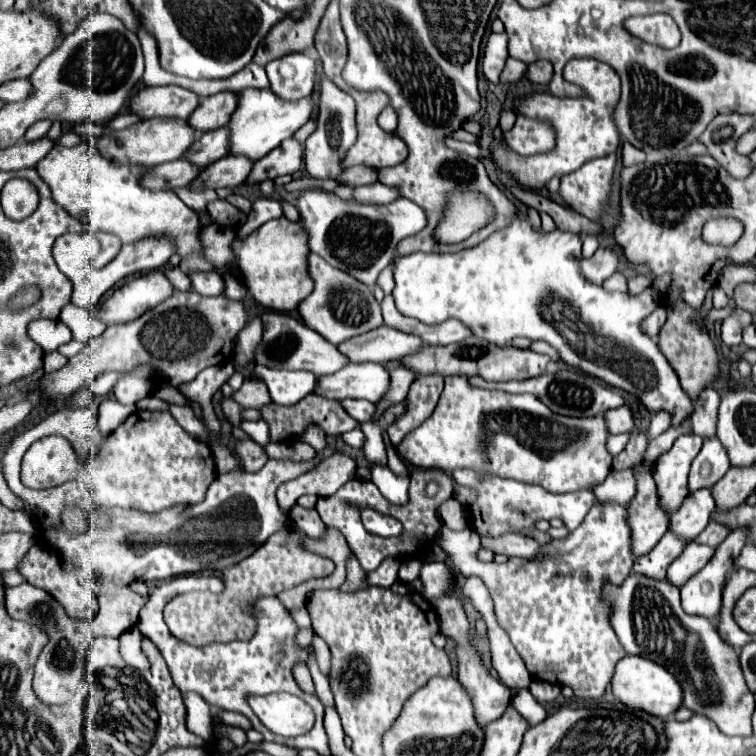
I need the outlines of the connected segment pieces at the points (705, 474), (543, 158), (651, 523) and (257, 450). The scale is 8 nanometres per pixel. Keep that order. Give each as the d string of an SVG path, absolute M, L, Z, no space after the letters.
M706 438L700 454L694 458L688 478L688 490L696 492L696 488L712 488L730 468L728 454L718 438Z
M574 58L564 68L564 78L584 88L586 96L556 98L548 92L534 92L526 98L518 98L512 102L512 110L526 118L534 120L548 120L556 132L556 146L550 152L536 154L536 156L520 156L502 143L494 145L490 154L496 166L510 174L522 188L542 190L546 182L554 176L562 178L578 170L584 162L612 154L618 150L620 132L612 118L612 110L620 98L620 78L618 74L604 62L594 58Z
M636 466L636 496L630 500L628 504L628 526L632 532L632 554L640 556L640 554L648 554L658 540L664 536L666 528L668 528L668 514L658 506L656 502L656 484L650 472L640 472L642 466Z
M240 440L236 444L236 454L238 454L238 458L242 462L242 468L246 472L260 470L266 464L266 460L268 460L266 452L256 442L252 442L252 440Z

